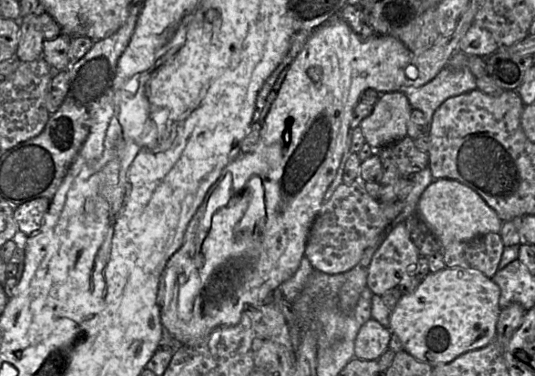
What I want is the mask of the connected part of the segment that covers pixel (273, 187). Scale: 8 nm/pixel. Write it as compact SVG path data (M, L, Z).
M339 17L329 20L313 30L302 51L288 67L287 76L277 93L277 98L271 105L270 111L262 124L260 138L255 148L248 153L241 153L223 169L219 178L206 192L204 199L190 220L181 247L166 265L160 285L161 322L164 329L167 330L166 332L174 338L176 343L194 341L208 335L218 327L238 324L247 310L265 304L273 291L294 275L305 256L309 232L324 203L323 196L336 176L344 152L347 134L351 129L350 123L353 120L353 111L359 102L361 93L368 88L372 88L380 94L400 91L406 82L407 68L411 64L411 59L412 53L397 37L373 35L364 38L355 33Z

